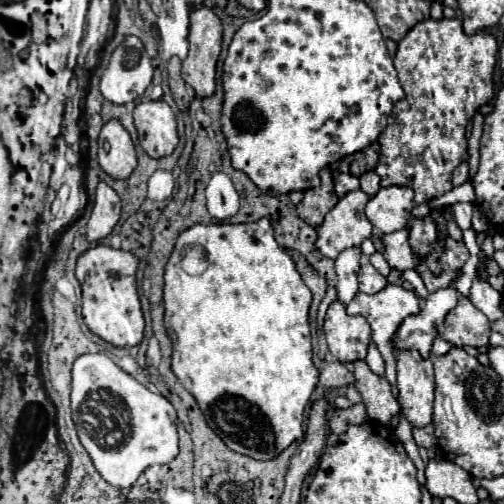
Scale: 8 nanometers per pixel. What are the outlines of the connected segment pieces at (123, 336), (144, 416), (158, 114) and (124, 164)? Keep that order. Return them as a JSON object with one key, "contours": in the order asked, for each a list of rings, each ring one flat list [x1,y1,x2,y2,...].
{"contours":[[[98,244,86,250,76,264,76,278,82,286,84,324,102,340,114,346,136,346,144,334,144,314,136,286,138,258,126,250]],[[84,354,74,362,72,378,72,418,78,428,78,438,86,452,90,454,100,476,120,488,130,490,138,476,154,464,168,464,178,456,178,428,176,428,176,410,162,396,150,392,136,378,118,368,106,354]],[[146,100,134,108,138,142,150,158,170,156,178,144,176,118,164,100]],[[118,120,106,122,100,132,98,162,100,168,116,180,126,180,136,168,136,150,132,138]]]}

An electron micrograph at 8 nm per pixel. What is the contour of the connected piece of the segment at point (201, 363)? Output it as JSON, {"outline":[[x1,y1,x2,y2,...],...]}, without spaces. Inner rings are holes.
{"outline":[[262,218,258,222,250,222,250,224,196,224,188,230,184,230,176,242,176,248,166,264,166,274,164,274,164,324,168,330,168,336,174,342,174,354,172,354,172,372,176,374,176,378,182,382,182,386,196,398,200,410,206,416,206,422,212,426,212,430,216,430,216,434,224,440,224,444,244,456,256,458,256,460,272,460,276,458,282,450,286,450,292,442,300,440,304,436,302,430,302,422,304,422,304,410,310,404,312,392,316,390,318,384,318,376,320,370,314,366,312,362,312,334,310,334,310,320,308,320,308,310,310,310,310,302,312,302,312,292,308,290,308,286,304,284,302,276,296,270,294,260,290,258,290,254,280,248,274,240,272,234,272,224,270,220],[192,244,202,244,208,256,208,270,200,276,190,276,182,270,180,260,186,254,186,248]]}

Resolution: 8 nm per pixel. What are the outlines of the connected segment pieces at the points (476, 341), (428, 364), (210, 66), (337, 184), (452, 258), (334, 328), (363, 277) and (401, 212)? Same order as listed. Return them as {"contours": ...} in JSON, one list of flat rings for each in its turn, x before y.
{"contours":[[[460,296,458,306,448,312,444,324,438,328,438,336,456,348,482,348,488,344,490,322,468,298]],[[418,350,396,352,398,370,398,402,406,420,412,426,426,426,432,422,434,402,434,366,432,360,422,358]],[[196,6,190,12,188,42,190,42,190,52,188,52,188,58,182,62,182,76,186,84,192,86,198,98,210,98,216,90,216,62,222,52,222,24,218,16,206,6]],[[334,174,334,188,336,188,338,196,344,196,350,190,356,190,358,186,360,184,358,184,356,176,352,176,352,174]],[[452,238,446,240,446,250,444,250,444,258,440,260,444,270,440,276,432,276,428,274,428,270,420,270,420,276,424,280,424,286,428,288,428,292,434,292,434,290,440,290,440,288,446,288,452,284,452,280,456,278,460,266,468,260,468,250,464,248,464,244,460,242,454,242]],[[338,300,332,302,326,312,324,334,328,350,336,360,344,364,366,360,368,346,372,342,372,328,364,318,348,316,346,306]],[[366,260,362,262,362,268,358,272,358,282,360,282,360,292,364,294,376,294,388,284,386,278,380,276,380,272,374,270,374,266]],[[388,186,388,188,380,188,380,192,374,198,370,198,370,202,366,204,366,218,372,222,372,226,376,230,390,234,390,232,396,232,408,224,412,208,414,208,414,190,412,188]]]}

